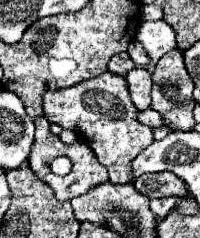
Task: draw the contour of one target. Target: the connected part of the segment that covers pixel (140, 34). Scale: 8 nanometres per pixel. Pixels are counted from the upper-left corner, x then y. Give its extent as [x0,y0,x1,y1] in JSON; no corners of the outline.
[137,21,177,71]

